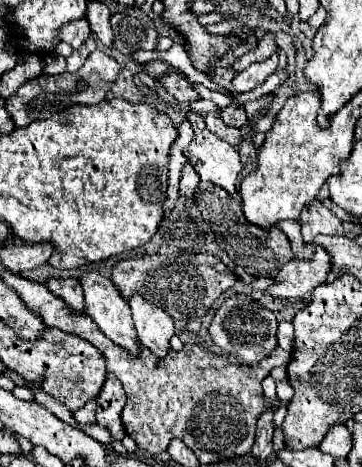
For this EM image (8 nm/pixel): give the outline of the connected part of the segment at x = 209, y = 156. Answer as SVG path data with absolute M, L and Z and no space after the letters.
M190 111L186 113L186 119L194 127L194 141L188 145L186 153L200 179L224 187L230 195L238 195L236 179L244 167L238 151L226 141L220 141L216 135L212 135L206 129L202 115Z

